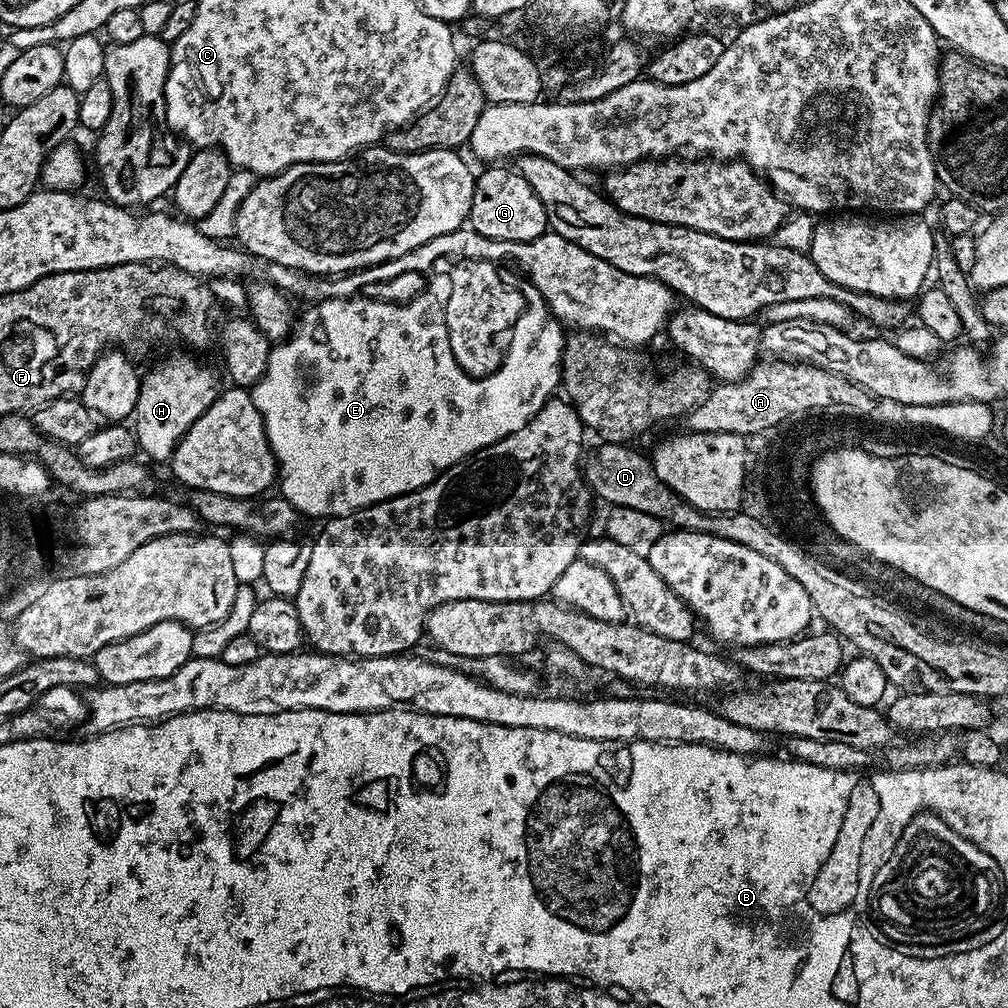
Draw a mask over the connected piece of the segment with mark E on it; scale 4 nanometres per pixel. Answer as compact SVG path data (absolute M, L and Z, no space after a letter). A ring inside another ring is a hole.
M525 283L522 291L526 314L524 319L520 320L512 344L512 356L508 356L508 364L504 364L504 369L477 383L460 378L460 372L456 371L456 364L452 364L452 356L448 356L448 344L444 344L444 324L441 324L440 312L436 312L436 304L431 304L428 300L418 298L416 304L412 304L412 308L407 308L402 302L387 304L384 300L368 300L370 298L352 296L348 300L318 300L311 306L305 307L308 309L305 310L304 317L301 320L299 317L295 321L287 339L277 343L269 351L262 378L250 389L252 402L258 410L261 422L264 423L268 446L272 450L273 458L276 459L278 488L280 484L279 495L294 505L297 513L303 515L305 512L308 516L320 516L319 518L345 516L347 512L354 512L358 508L369 508L371 504L426 486L452 464L457 464L459 460L464 460L470 454L514 434L514 430L528 424L533 414L555 393L552 391L561 387L566 332L563 332L565 329L561 321L552 315L547 302L535 286Z

